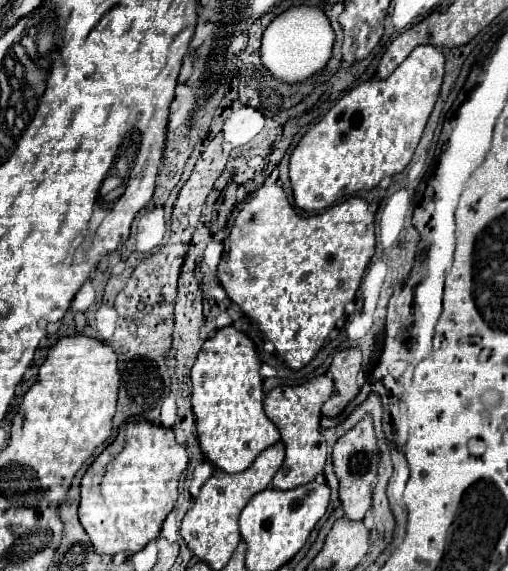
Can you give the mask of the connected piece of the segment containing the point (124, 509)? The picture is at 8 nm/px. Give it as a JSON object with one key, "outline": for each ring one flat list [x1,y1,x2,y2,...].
{"outline":[[134,419,128,421,124,427,126,439,120,453,120,437,108,445,96,461,88,467,86,475,82,477,82,501,80,501,80,523,86,529,88,537,92,539,92,545,96,553,100,555,116,555,124,551,126,555,134,555,140,551,148,541,156,539,160,535,162,523,166,515,172,511,174,501,178,497,178,483,180,475,184,473,188,465,188,451,186,445,176,441,176,435,172,429,166,429,162,425,150,423,146,419]]}

